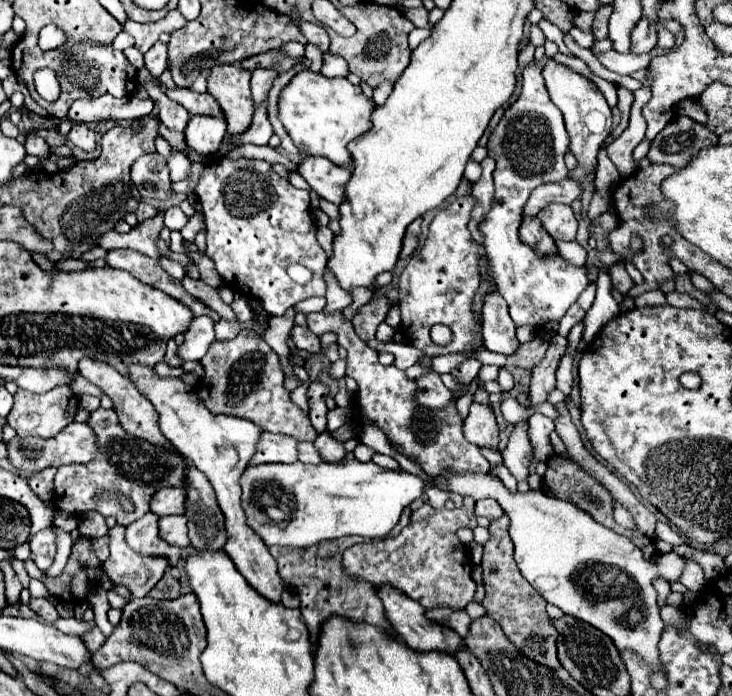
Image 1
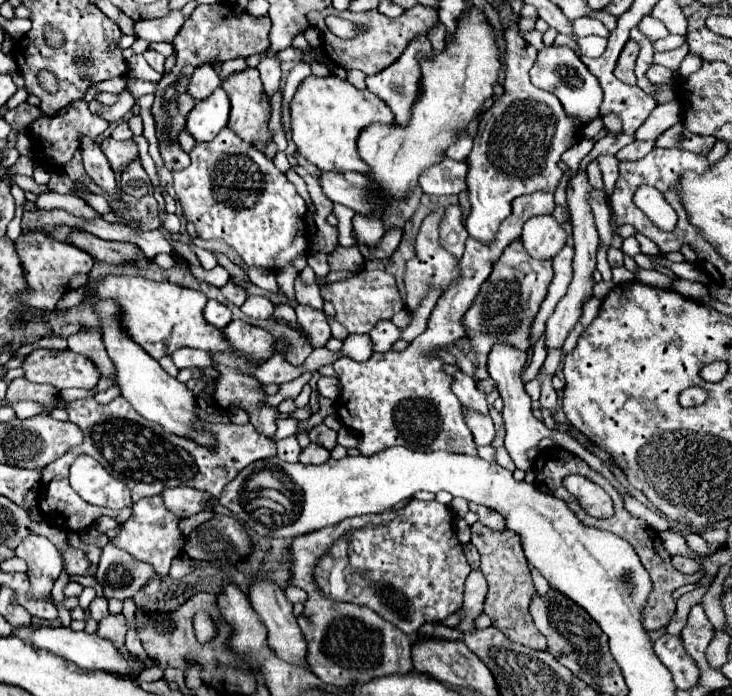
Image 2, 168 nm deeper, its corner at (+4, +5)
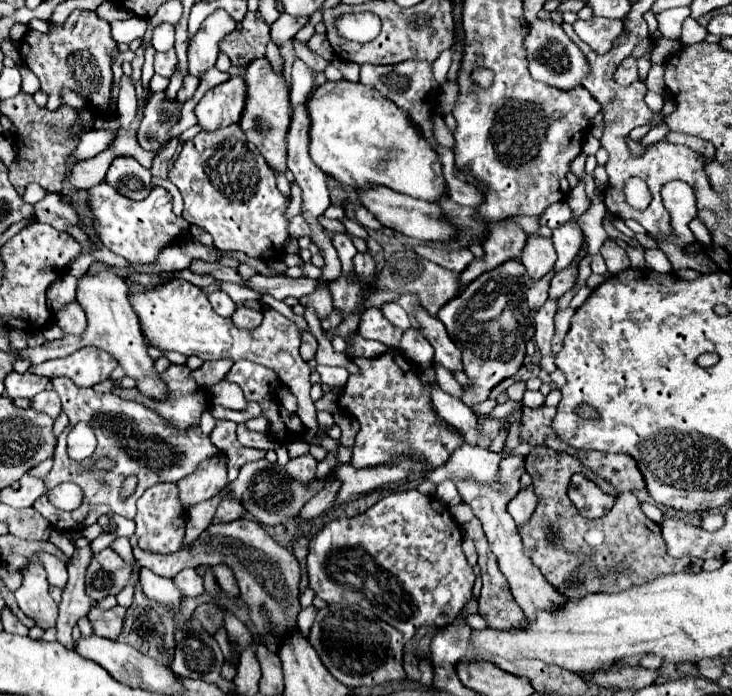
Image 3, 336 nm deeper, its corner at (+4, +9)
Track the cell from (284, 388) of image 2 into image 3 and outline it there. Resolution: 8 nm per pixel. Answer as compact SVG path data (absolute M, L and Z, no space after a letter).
M219 382L213 388L209 388L209 396L213 404L221 404L231 410L245 410L245 398L241 390L237 390L235 384L229 382Z

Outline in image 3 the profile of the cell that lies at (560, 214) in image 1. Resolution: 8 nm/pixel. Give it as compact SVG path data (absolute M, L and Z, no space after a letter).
M531 234L527 238L525 248L523 248L521 262L533 282L541 280L545 274L549 274L553 270L553 264L555 264L553 242L549 238L541 238L537 234Z

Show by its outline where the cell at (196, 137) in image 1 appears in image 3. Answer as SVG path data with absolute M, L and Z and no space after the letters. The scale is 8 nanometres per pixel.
M233 76L227 82L205 92L195 108L199 126L203 130L217 130L239 122L245 108L245 80L243 76Z

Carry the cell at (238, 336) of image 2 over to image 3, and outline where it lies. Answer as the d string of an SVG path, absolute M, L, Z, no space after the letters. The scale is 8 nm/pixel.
M237 306L237 310L233 312L233 322L239 326L239 328L245 328L245 330L253 330L261 324L263 320L263 312L255 310L255 308L249 308L249 306Z

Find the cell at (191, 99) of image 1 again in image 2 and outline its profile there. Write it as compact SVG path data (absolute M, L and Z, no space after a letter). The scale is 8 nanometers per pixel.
M203 64L193 72L191 82L187 86L187 94L191 94L197 102L201 102L201 100L209 98L219 86L221 86L221 80L219 80L217 72L213 70L213 66Z

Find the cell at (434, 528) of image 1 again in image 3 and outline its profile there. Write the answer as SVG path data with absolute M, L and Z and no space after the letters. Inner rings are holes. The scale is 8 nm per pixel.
M401 490L381 498L367 512L353 518L331 520L309 544L307 572L309 586L315 590L317 598L327 604L359 604L365 610L371 610L377 618L385 620L397 628L405 640L411 640L419 628L425 626L449 626L463 606L471 598L471 588L475 574L467 564L467 558L461 550L463 532L457 522L453 522L447 506L435 498L425 496L417 490ZM445 586L451 590L451 600L445 606L437 606L433 600L433 590Z

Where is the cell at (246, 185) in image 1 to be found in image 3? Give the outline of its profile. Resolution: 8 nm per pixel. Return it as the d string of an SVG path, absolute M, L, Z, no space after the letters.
M231 124L227 128L219 128L213 132L199 132L193 140L183 144L183 150L169 172L169 180L179 188L183 196L183 218L189 224L195 224L207 230L213 236L213 244L221 250L237 250L245 252L251 258L259 258L263 262L277 260L281 248L287 240L287 220L283 212L287 210L287 198L275 186L275 174L267 166L265 158L259 154L255 144L249 144L239 124Z

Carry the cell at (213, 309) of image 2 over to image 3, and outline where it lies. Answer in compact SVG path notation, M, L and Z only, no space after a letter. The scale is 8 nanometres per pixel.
M217 290L217 292L211 292L209 294L209 302L213 306L213 310L219 314L219 316L231 316L237 308L237 304L229 298L229 294L225 294L223 290Z

